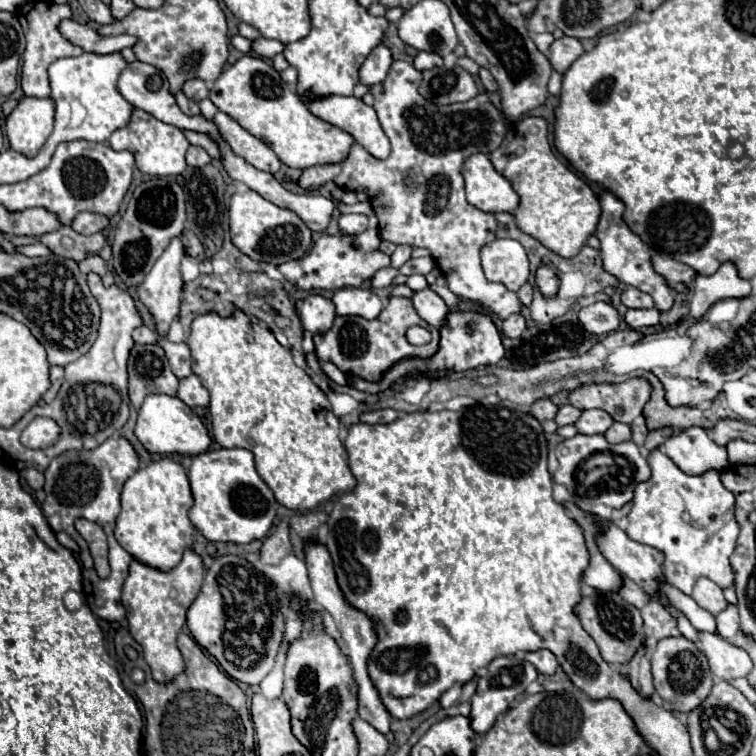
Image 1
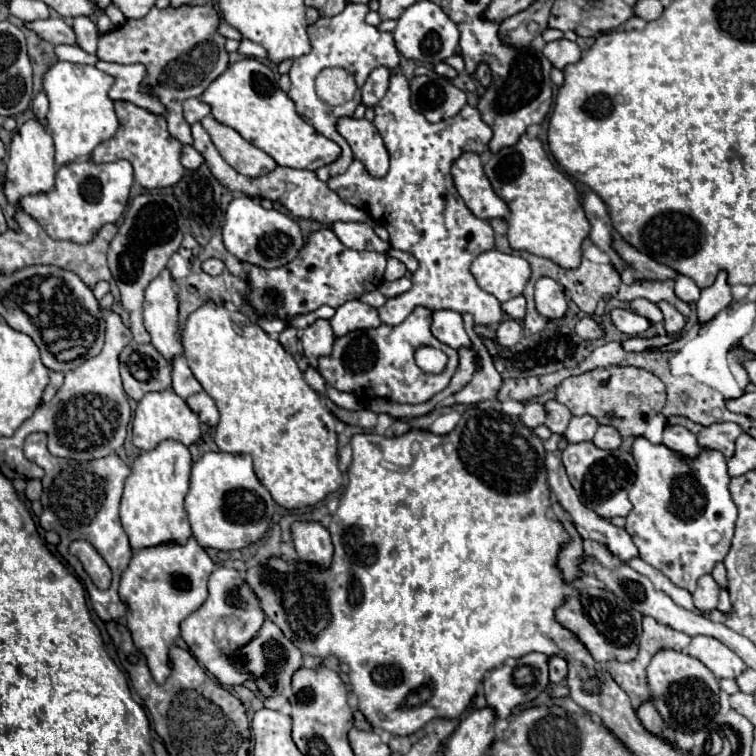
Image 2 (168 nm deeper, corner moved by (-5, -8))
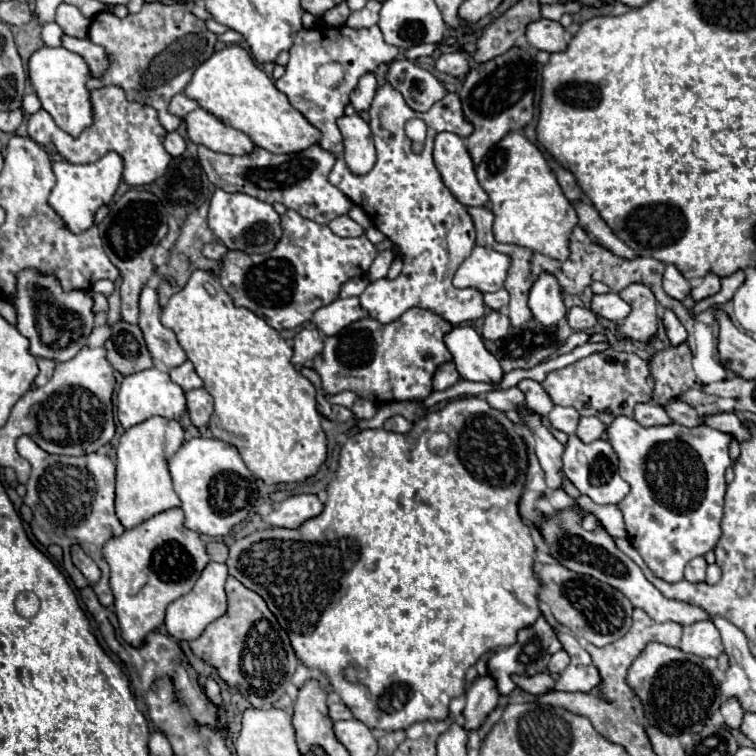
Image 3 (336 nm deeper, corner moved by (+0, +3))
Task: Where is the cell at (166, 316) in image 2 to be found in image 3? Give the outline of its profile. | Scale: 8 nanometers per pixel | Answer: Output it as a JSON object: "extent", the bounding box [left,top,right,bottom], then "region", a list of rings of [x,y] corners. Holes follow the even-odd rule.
{"extent":[140,286,186,368],"region":[[[144,286],[140,292],[140,330],[144,332],[148,350],[156,362],[162,362],[170,368],[180,366],[186,360],[182,346],[178,344],[172,330],[164,328],[160,322],[162,306],[158,304],[158,290]]]}

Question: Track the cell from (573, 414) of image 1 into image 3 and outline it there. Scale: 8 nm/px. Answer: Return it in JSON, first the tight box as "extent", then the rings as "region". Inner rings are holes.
{"extent":[518,380,554,416],"region":[[[522,380],[518,384],[518,388],[526,394],[526,406],[530,410],[534,410],[540,416],[548,416],[550,414],[550,408],[554,408],[554,402],[550,400],[550,396],[542,388],[542,384],[538,384],[534,380]]]}

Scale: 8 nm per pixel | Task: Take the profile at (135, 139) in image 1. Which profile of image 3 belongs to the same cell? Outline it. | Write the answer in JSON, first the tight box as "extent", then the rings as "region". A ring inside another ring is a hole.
{"extent":[28,86,172,186],"region":[[[102,86],[92,90],[92,106],[94,106],[94,124],[86,128],[78,138],[68,136],[64,130],[56,128],[52,116],[46,110],[38,110],[28,120],[28,134],[38,144],[54,142],[58,152],[72,164],[96,162],[106,152],[114,150],[124,158],[124,180],[132,186],[144,186],[154,182],[156,178],[166,174],[172,156],[164,150],[162,140],[166,138],[166,130],[158,122],[158,112],[146,104],[130,102],[122,88],[118,86]]]}

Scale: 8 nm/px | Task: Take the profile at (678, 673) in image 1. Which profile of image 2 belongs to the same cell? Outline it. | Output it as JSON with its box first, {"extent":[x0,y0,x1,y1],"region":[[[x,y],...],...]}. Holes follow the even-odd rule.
{"extent":[647,649,719,733],"region":[[[673,649],[659,651],[647,667],[647,683],[651,689],[651,701],[661,713],[663,721],[683,733],[695,733],[709,725],[719,711],[719,681],[717,677],[695,657]]]}

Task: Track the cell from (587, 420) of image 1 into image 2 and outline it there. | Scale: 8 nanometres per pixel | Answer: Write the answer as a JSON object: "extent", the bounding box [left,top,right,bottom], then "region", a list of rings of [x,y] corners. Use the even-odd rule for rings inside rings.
{"extent":[563,415,599,443],"region":[[[591,415],[583,417],[573,417],[567,425],[567,431],[563,433],[569,443],[581,443],[581,441],[591,441],[599,423],[597,419],[591,419]]]}

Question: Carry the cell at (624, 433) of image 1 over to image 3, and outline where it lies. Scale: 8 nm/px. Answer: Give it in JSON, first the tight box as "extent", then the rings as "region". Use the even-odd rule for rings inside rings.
{"extent":[576,416,606,442],"region":[[[590,416],[590,418],[580,418],[576,436],[578,436],[582,442],[594,442],[594,440],[598,440],[604,432],[606,432],[606,426],[604,426],[598,418]]]}

